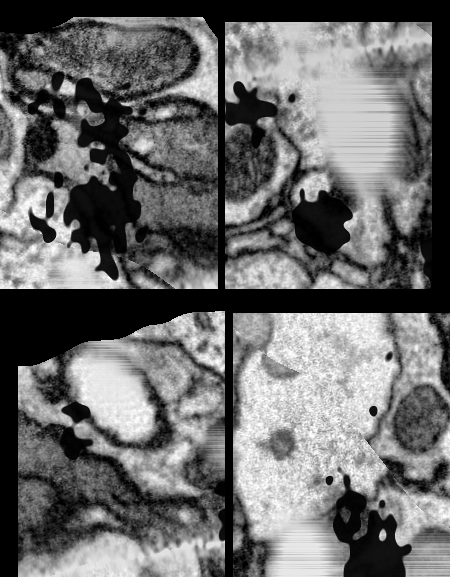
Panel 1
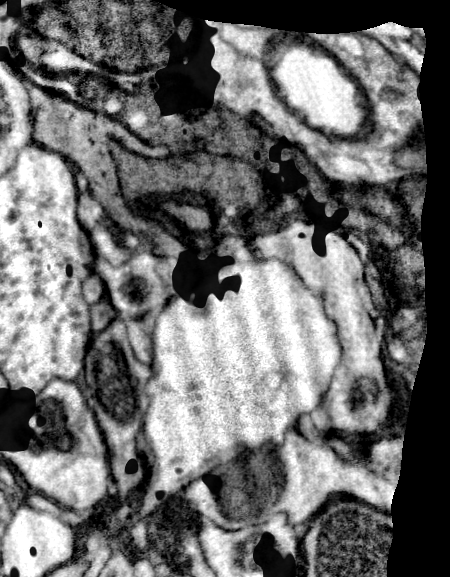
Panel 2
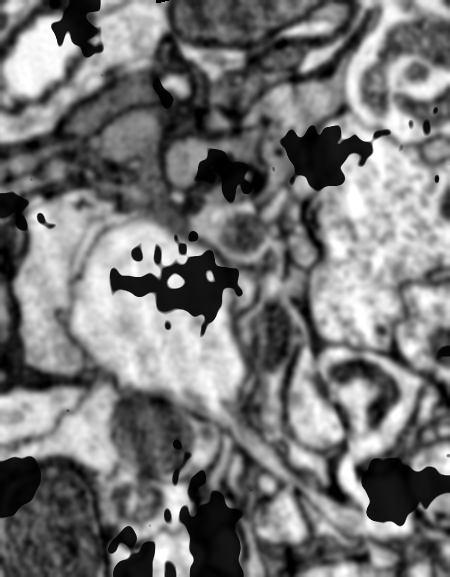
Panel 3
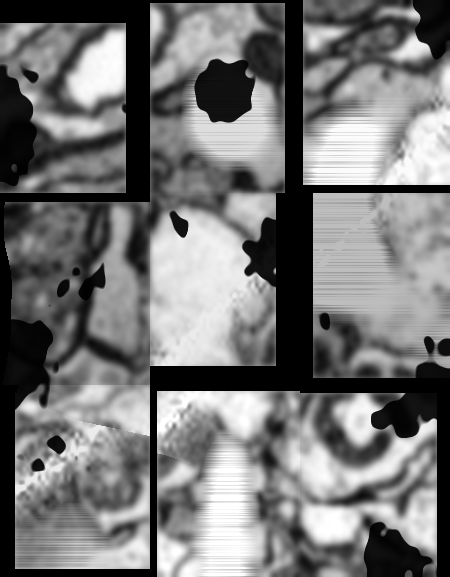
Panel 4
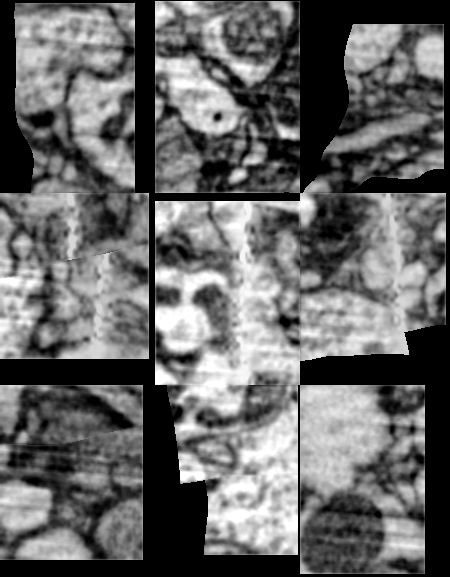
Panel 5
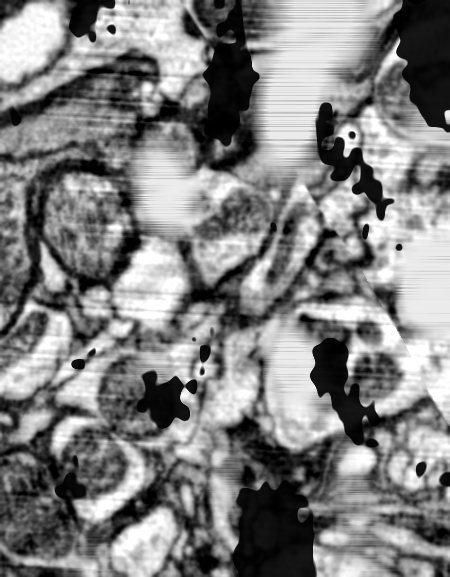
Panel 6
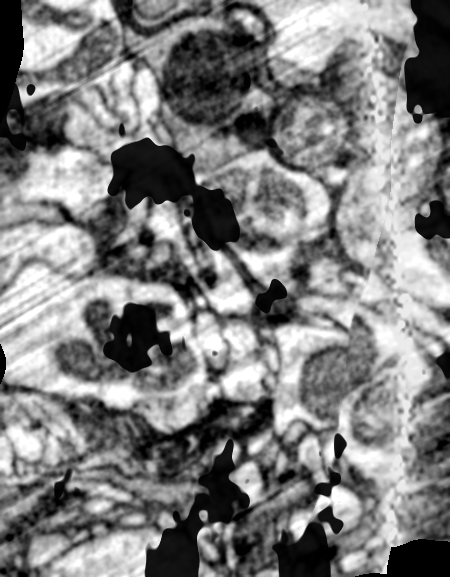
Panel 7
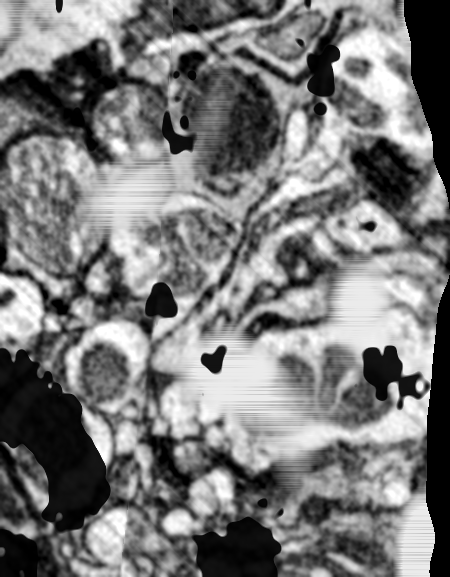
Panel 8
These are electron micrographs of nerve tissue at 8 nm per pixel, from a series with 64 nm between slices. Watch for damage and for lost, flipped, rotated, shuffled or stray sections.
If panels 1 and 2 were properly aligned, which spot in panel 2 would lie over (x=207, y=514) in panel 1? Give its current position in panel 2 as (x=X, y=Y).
(x=398, y=199)

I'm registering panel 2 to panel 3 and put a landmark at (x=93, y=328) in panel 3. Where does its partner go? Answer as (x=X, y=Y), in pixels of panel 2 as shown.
(x=299, y=373)

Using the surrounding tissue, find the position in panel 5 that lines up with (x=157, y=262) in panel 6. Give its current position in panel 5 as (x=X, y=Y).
(x=332, y=399)

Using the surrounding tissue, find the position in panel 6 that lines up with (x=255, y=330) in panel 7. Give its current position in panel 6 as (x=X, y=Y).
(x=215, y=345)

